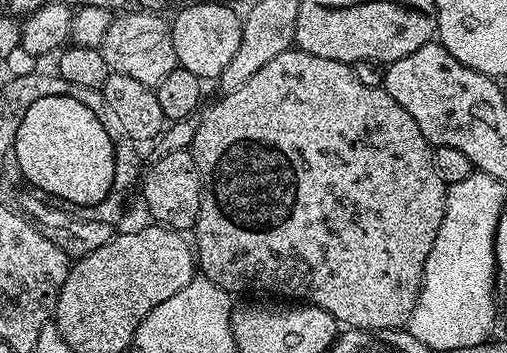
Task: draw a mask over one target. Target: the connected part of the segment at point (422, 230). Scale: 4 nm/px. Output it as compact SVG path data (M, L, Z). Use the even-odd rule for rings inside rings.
M292 49L285 53L277 53L277 57L273 57L273 61L267 62L262 69L257 69L257 73L253 73L253 77L249 77L249 81L245 81L245 85L241 85L237 89L220 94L220 99L208 109L202 112L203 120L195 123L196 136L189 148L192 157L195 158L197 165L197 173L201 181L201 205L199 206L199 216L193 228L193 250L197 256L197 267L201 272L202 278L213 281L221 289L225 289L228 293L236 293L235 291L272 291L272 296L282 297L287 301L303 301L306 300L312 307L320 307L325 309L325 313L329 313L335 318L335 322L347 329L357 331L393 331L396 329L406 328L409 317L415 308L415 302L419 296L419 290L423 284L423 266L429 257L429 249L433 249L433 241L437 241L437 229L441 229L441 217L445 217L445 201L447 200L448 184L441 181L441 177L437 177L437 169L433 169L433 157L431 156L433 147L427 142L425 133L421 133L421 129L417 129L417 121L413 121L413 117L409 117L409 113L405 113L405 109L401 109L401 105L397 105L397 101L393 101L393 97L389 97L389 93L384 91L382 87L374 87L373 85L361 85L361 81L357 81L355 76L355 68L350 63L342 63L341 61L333 61L329 57L313 57L313 53L305 53L298 49Z

